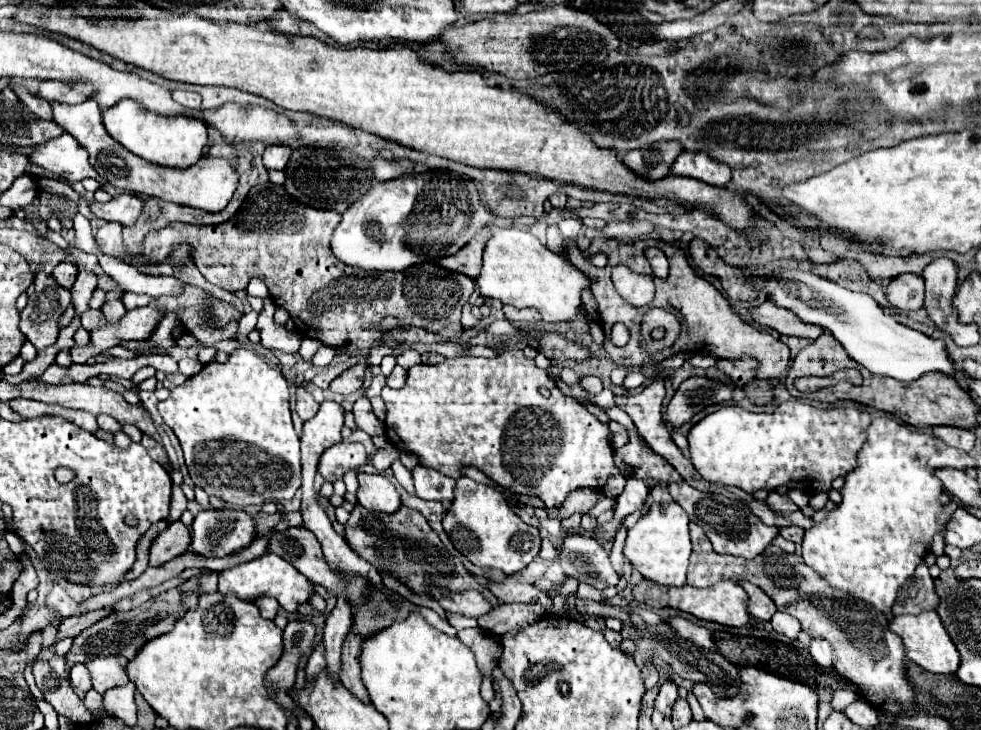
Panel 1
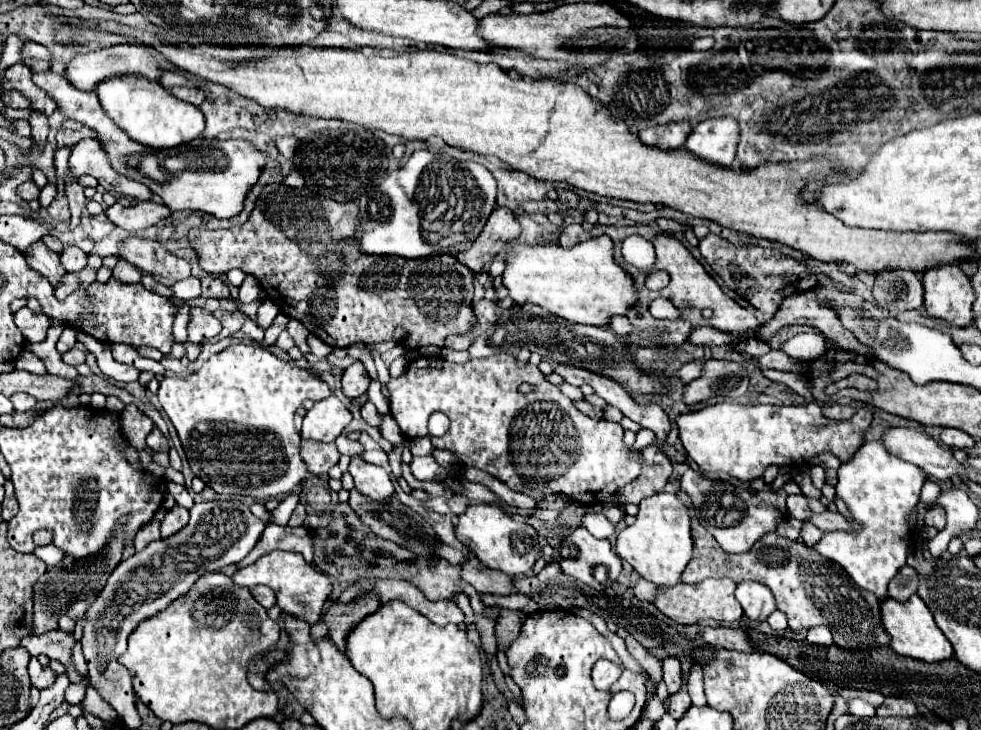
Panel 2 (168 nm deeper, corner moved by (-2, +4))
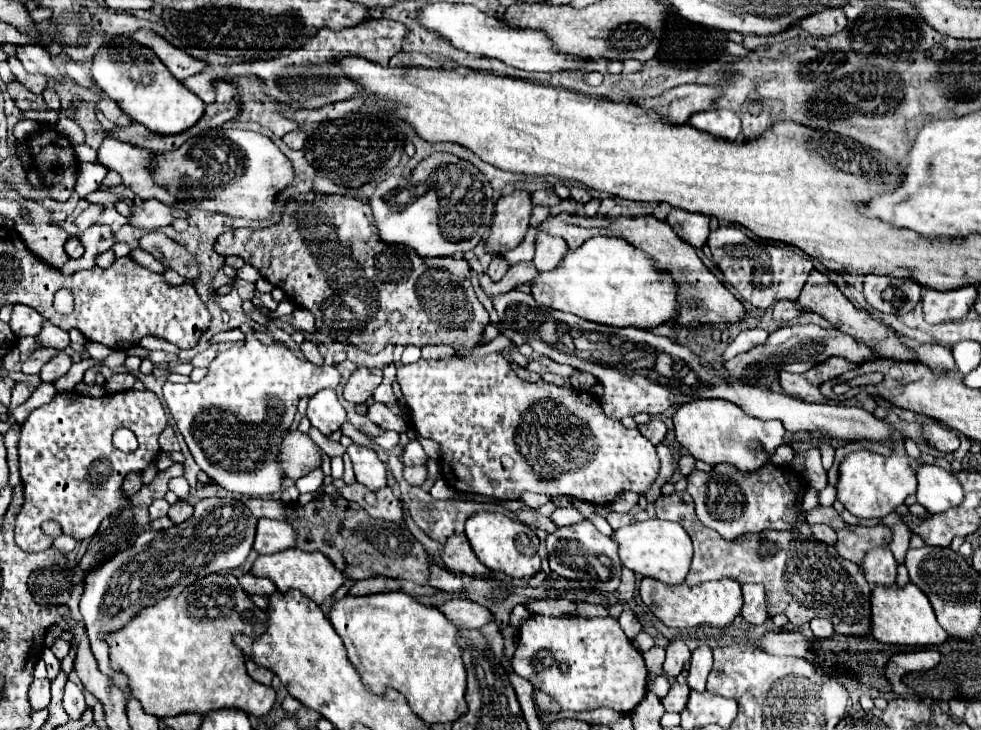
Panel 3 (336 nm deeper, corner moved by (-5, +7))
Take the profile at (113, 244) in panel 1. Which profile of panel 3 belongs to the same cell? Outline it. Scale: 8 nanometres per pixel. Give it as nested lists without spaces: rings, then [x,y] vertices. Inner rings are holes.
[[[158,231],[146,233],[138,241],[138,245],[140,245],[140,249],[148,251],[156,261],[160,261],[166,269],[176,271],[184,279],[192,281],[198,277],[198,265],[196,265],[194,257],[182,245],[178,245],[164,233],[158,233]]]

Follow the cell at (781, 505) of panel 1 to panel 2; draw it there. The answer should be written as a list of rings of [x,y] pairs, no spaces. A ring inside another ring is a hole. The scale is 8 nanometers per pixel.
[[[803,494],[799,496],[787,496],[787,508],[789,508],[789,514],[801,522],[807,522],[809,516],[813,514],[809,504],[807,504],[807,498]]]

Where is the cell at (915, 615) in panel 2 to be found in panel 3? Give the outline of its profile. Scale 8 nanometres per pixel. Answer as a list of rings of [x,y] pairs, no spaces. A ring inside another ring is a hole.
[[[912,583],[904,587],[874,587],[872,589],[872,637],[886,645],[908,645],[908,647],[932,647],[942,645],[948,633],[936,621],[930,601]]]

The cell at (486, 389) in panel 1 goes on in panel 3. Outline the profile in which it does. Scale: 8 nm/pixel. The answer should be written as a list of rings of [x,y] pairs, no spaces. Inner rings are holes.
[[[490,353],[482,359],[470,359],[470,357],[446,357],[446,359],[420,359],[416,363],[410,365],[402,365],[398,367],[398,375],[396,381],[402,387],[402,395],[406,399],[406,407],[410,411],[410,423],[416,429],[416,433],[420,437],[428,437],[434,439],[440,445],[442,451],[441,473],[444,475],[444,481],[458,489],[458,491],[468,491],[468,493],[478,493],[484,497],[492,497],[492,499],[520,499],[520,493],[524,491],[532,491],[532,493],[542,493],[548,497],[556,497],[556,495],[568,495],[572,499],[580,499],[580,501],[588,501],[594,505],[608,505],[612,503],[612,499],[618,493],[624,491],[634,491],[640,493],[640,489],[646,489],[654,479],[656,473],[660,469],[660,461],[656,455],[654,445],[642,437],[642,433],[638,429],[626,429],[620,421],[612,421],[608,417],[604,417],[604,411],[600,409],[600,401],[586,393],[586,391],[568,391],[564,387],[558,385],[550,385],[546,381],[538,381],[538,383],[528,383],[522,381],[510,367],[510,361],[502,355],[502,353]],[[504,459],[510,459],[512,463],[504,463]]]

